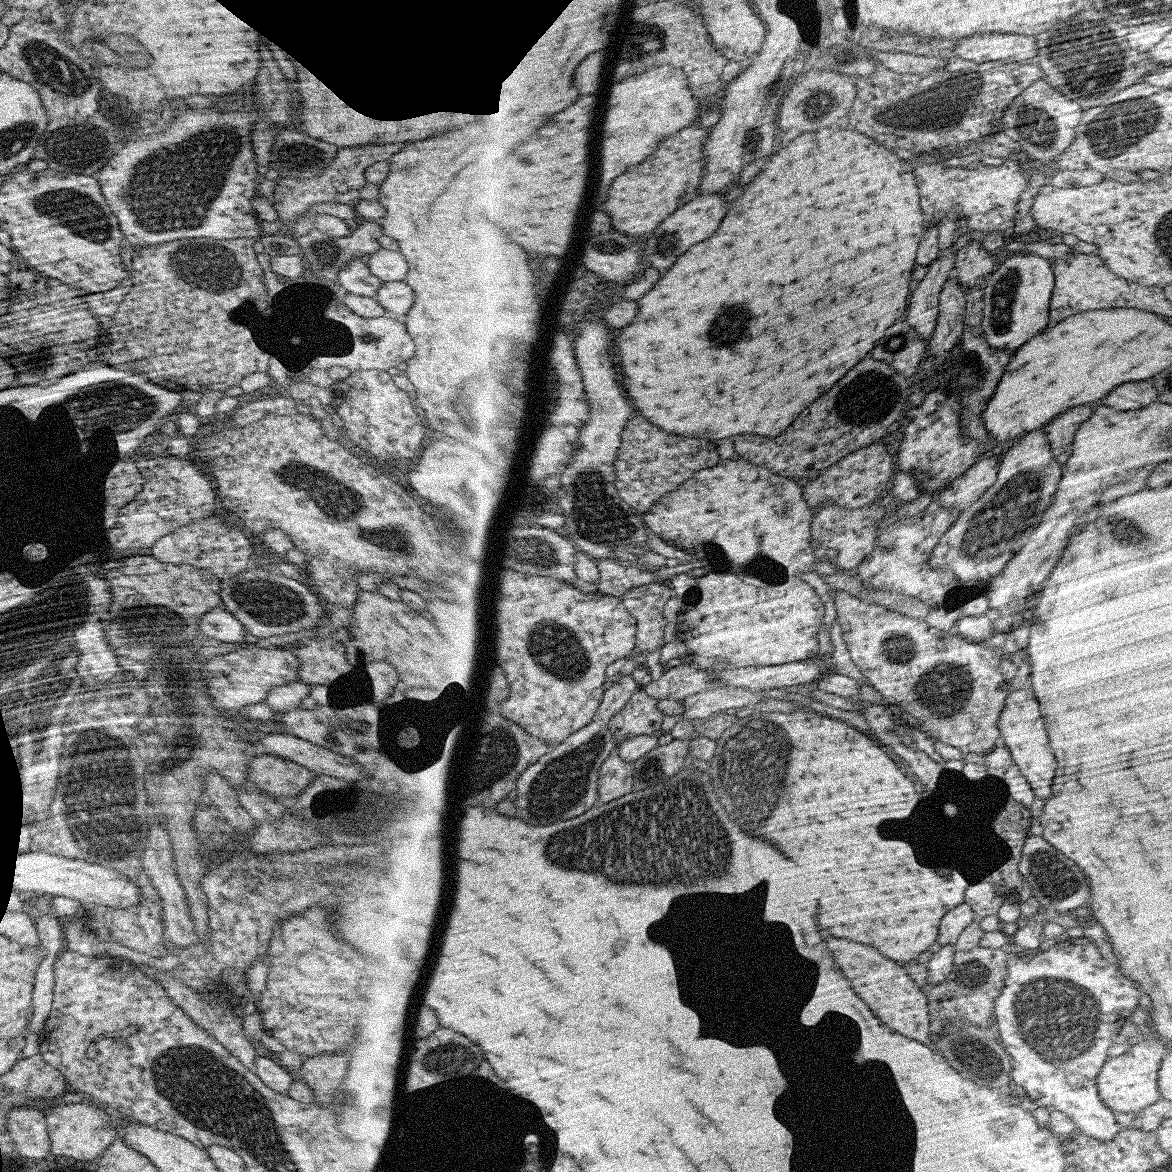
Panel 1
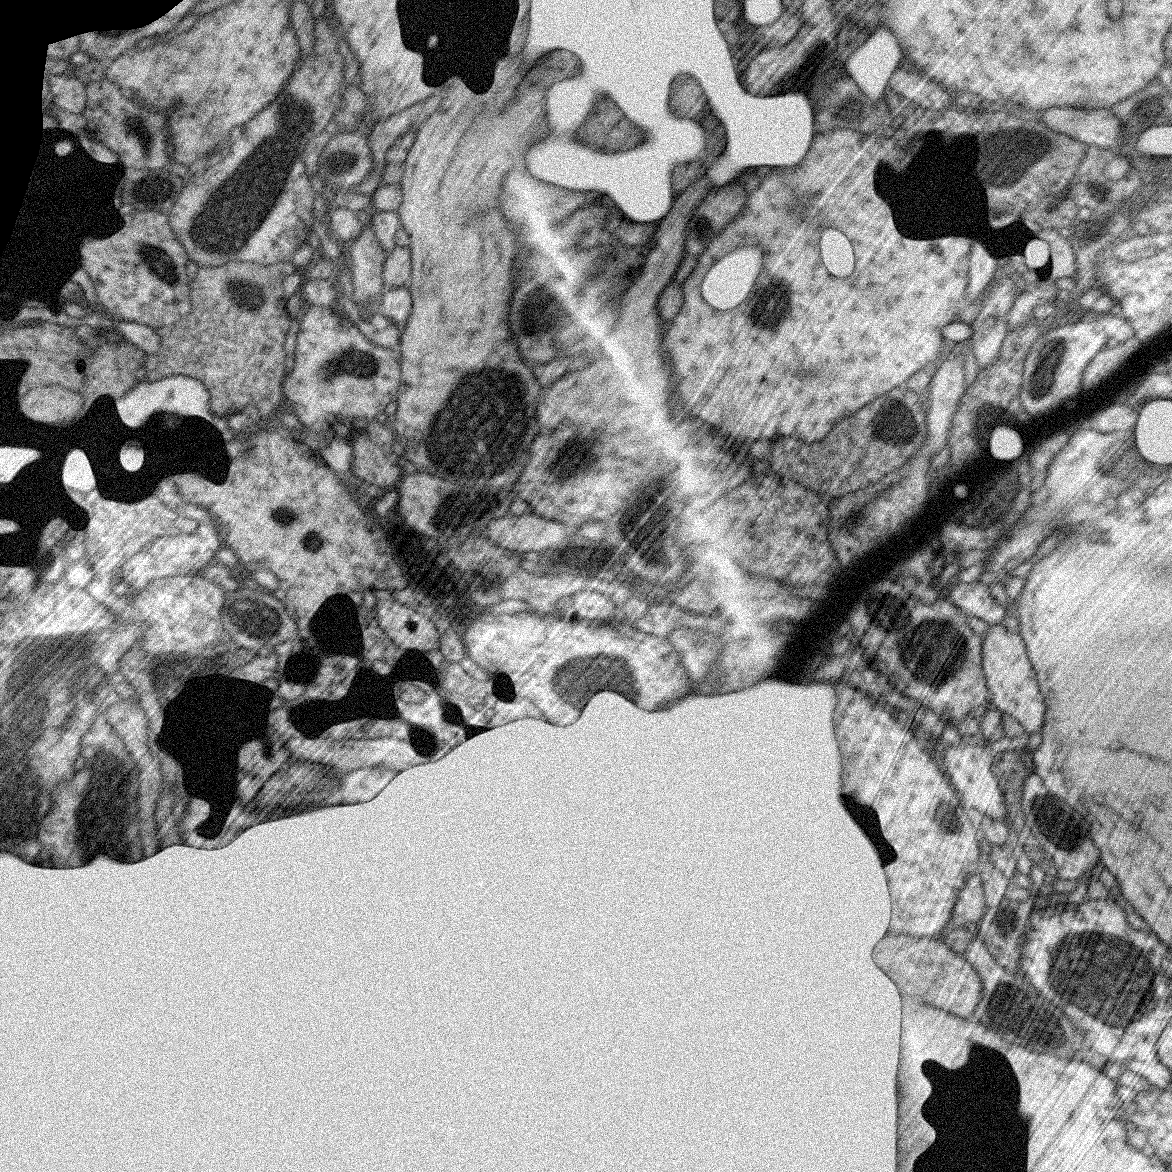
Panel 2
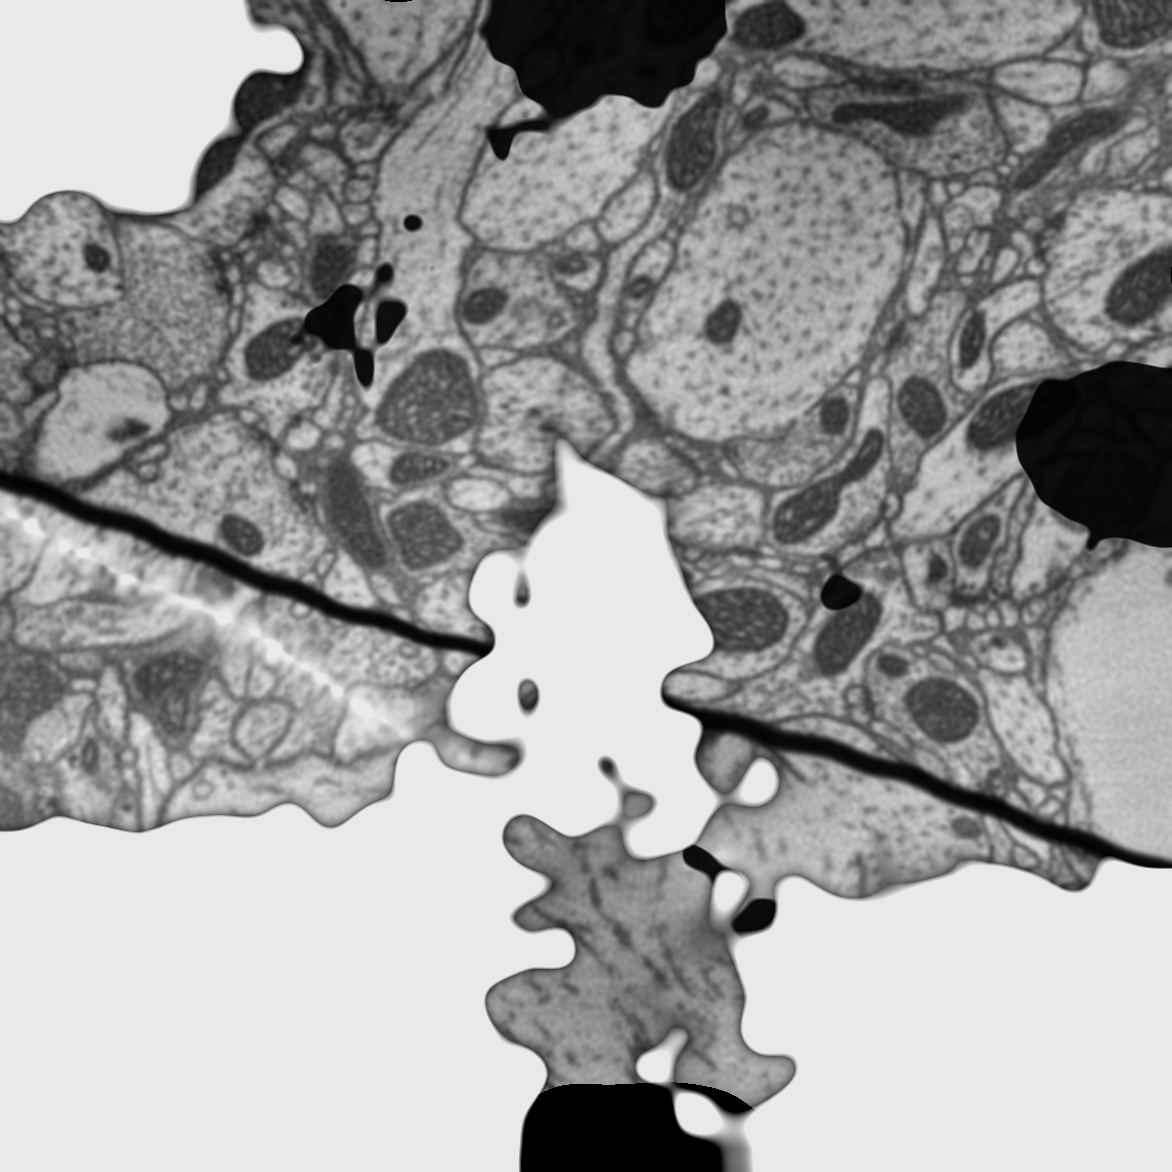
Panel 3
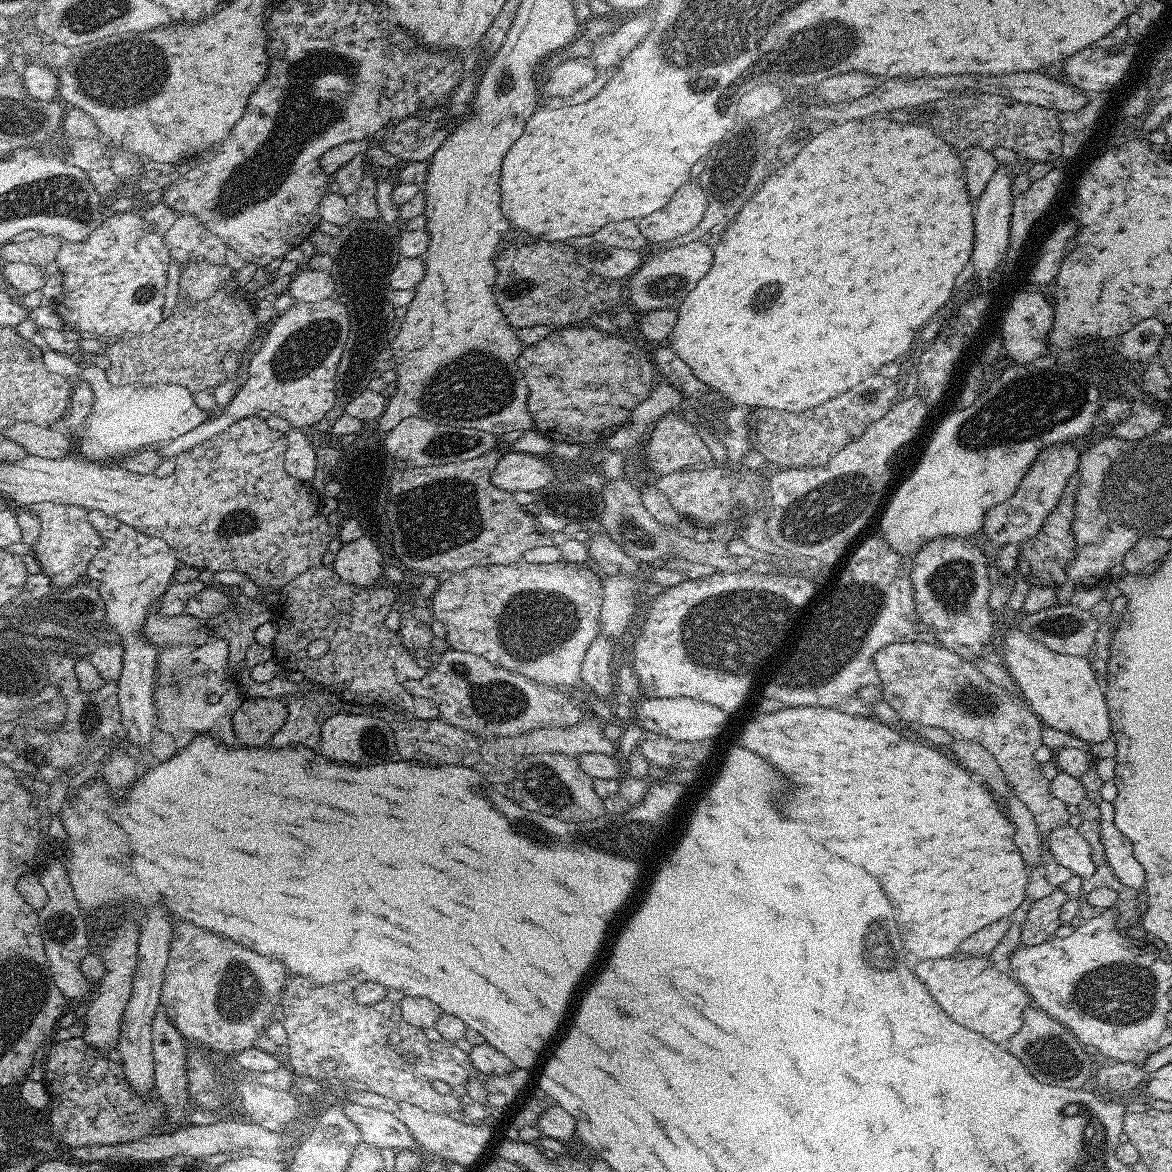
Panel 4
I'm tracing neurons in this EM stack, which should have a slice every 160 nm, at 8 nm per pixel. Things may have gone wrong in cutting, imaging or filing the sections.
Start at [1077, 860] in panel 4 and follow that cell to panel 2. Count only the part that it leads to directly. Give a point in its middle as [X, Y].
[969, 769]

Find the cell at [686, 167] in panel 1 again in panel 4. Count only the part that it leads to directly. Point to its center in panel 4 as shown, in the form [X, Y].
[681, 215]

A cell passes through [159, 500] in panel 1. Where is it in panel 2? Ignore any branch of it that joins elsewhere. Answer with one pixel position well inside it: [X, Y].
[183, 555]

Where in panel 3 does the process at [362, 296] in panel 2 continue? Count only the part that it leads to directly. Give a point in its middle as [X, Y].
[327, 221]

